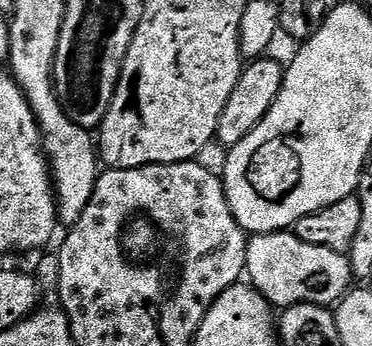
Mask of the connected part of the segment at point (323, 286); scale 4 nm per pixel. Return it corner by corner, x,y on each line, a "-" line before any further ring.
292,230
253,235
246,250
246,276
251,287
280,310
295,304
339,305
354,284
352,261
345,253
310,246

